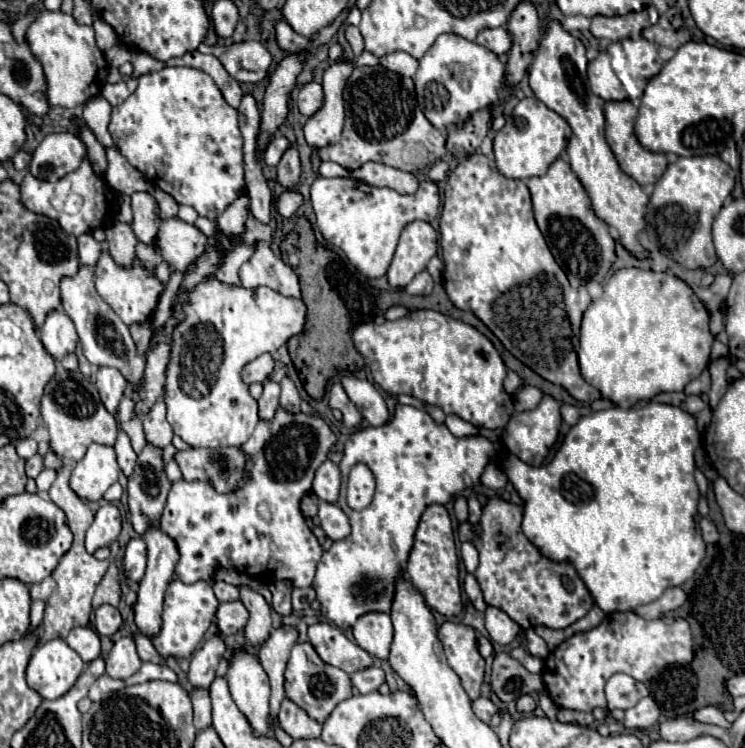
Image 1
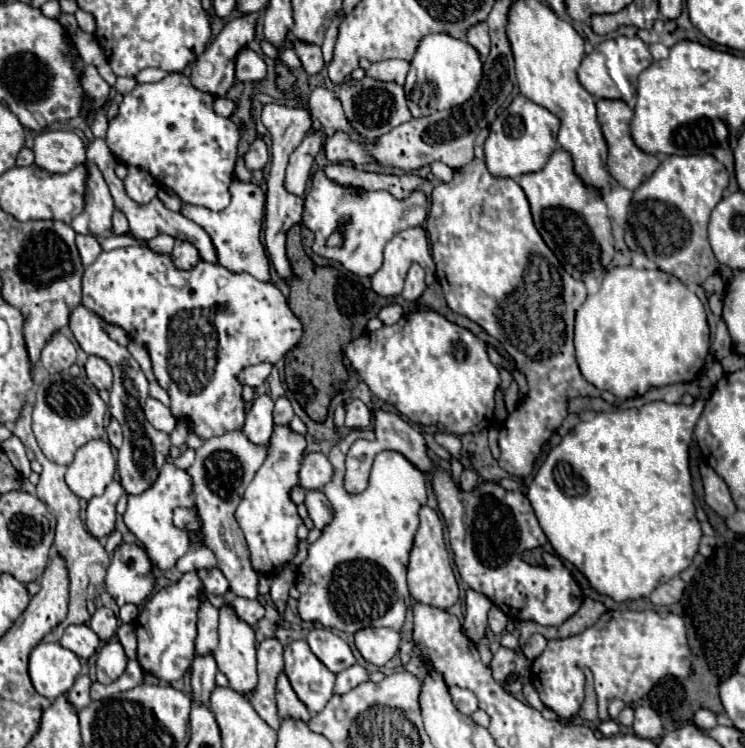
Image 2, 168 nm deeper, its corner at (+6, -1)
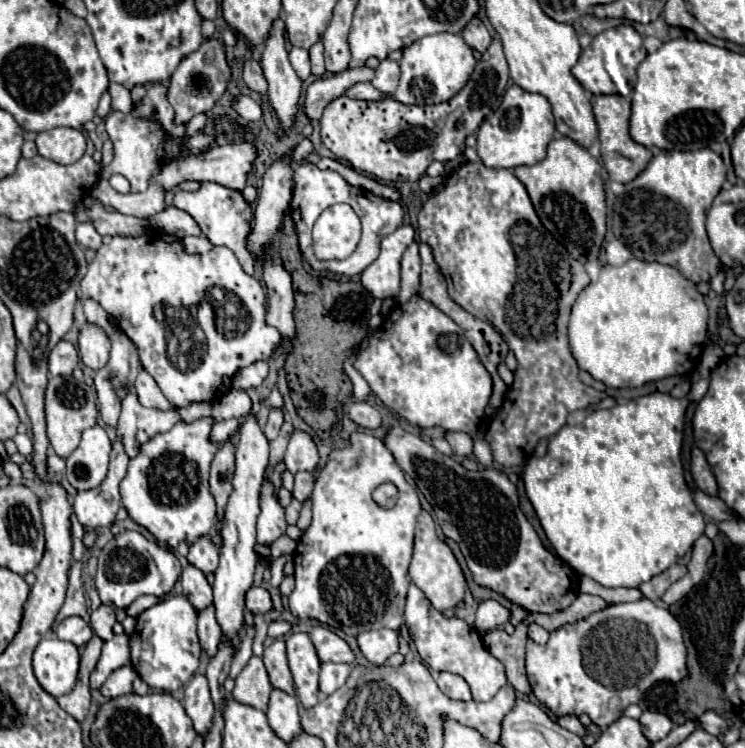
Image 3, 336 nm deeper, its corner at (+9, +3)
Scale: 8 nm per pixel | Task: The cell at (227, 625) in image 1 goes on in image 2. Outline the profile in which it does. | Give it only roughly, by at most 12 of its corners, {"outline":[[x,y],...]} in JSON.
{"outline":[[231,596],[229,604],[247,624],[265,614],[259,600]]}

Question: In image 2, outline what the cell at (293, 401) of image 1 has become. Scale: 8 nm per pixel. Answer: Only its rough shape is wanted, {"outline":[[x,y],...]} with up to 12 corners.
{"outline":[[287,396],[275,400],[275,424],[289,424],[293,416]]}

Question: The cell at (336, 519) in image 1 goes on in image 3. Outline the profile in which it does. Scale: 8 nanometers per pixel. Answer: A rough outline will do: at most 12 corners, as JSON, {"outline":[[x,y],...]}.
{"outline":[[310,472],[294,474],[292,496],[298,502],[310,498],[314,480]]}

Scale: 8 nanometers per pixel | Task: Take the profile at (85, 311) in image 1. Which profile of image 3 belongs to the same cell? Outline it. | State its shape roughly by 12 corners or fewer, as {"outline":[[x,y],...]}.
{"outline":[[126,394],[116,432],[128,456],[168,432],[176,408],[144,408]]}

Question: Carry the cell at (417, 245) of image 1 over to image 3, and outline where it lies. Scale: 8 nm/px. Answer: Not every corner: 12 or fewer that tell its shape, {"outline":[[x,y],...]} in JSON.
{"outline":[[400,226],[382,240],[380,256],[362,274],[374,298],[400,292],[400,258],[414,228]]}

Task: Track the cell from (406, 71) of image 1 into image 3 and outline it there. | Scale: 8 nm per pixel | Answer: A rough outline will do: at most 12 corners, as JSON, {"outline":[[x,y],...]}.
{"outline":[[382,60],[372,84],[386,96],[398,86],[400,66]]}

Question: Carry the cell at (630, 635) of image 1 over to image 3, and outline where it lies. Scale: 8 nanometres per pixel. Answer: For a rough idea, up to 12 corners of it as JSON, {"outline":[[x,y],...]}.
{"outline":[[642,598],[526,642],[534,696],[608,728],[686,676],[678,620]]}

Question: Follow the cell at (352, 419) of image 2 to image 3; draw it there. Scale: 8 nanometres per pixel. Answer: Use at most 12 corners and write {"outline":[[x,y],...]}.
{"outline":[[352,402],[348,418],[358,426],[376,430],[380,412],[368,402]]}

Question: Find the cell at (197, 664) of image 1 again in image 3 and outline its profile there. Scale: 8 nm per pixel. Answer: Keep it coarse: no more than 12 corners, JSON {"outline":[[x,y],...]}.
{"outline":[[188,564],[180,582],[196,610],[212,604],[204,572]]}

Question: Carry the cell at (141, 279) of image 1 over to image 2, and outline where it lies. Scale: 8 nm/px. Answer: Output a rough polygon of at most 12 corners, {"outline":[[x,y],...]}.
{"outline":[[129,246],[83,304],[149,350],[173,418],[243,432],[245,364],[301,322],[271,282]]}

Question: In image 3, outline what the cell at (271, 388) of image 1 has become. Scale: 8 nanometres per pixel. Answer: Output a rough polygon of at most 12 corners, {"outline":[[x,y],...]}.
{"outline":[[240,426],[214,572],[216,620],[238,646],[252,586],[268,440]]}

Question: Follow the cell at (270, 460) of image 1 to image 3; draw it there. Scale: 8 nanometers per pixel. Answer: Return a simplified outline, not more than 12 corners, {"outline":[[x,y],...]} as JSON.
{"outline":[[270,482],[262,484],[258,544],[284,534],[284,508]]}

